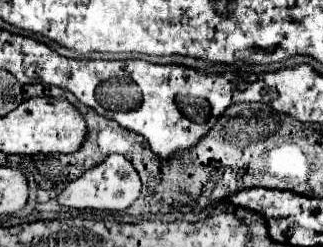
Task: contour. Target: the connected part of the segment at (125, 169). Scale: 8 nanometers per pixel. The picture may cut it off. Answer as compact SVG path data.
M118 154L108 156L102 164L94 166L92 170L80 176L80 208L92 210L126 210L140 194L140 176L134 166Z

